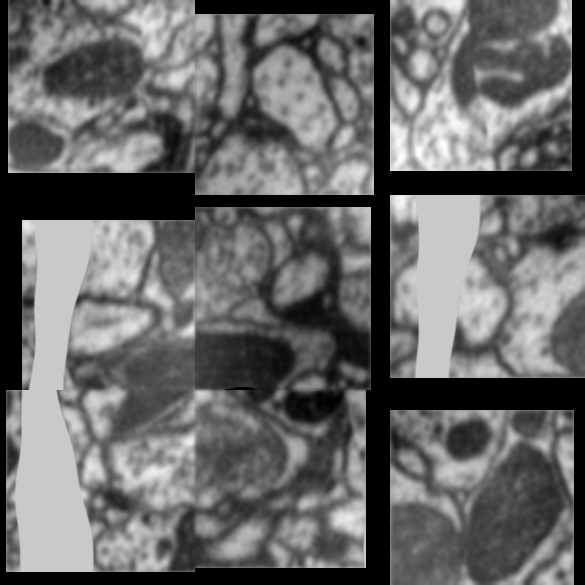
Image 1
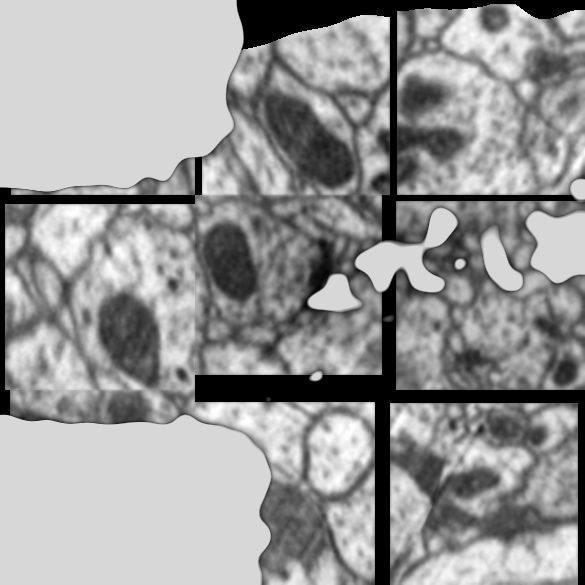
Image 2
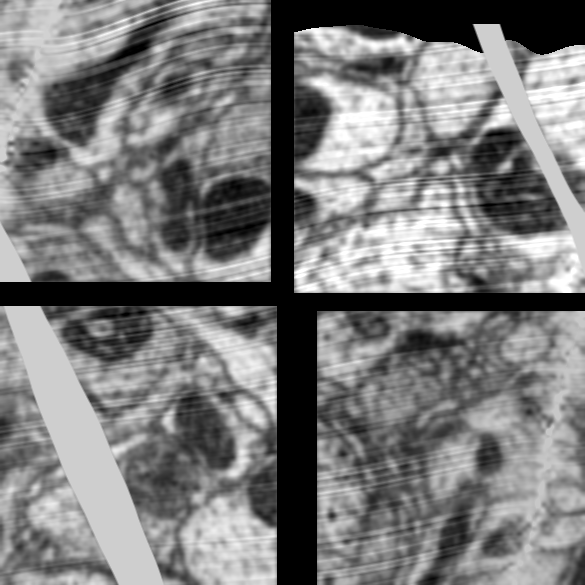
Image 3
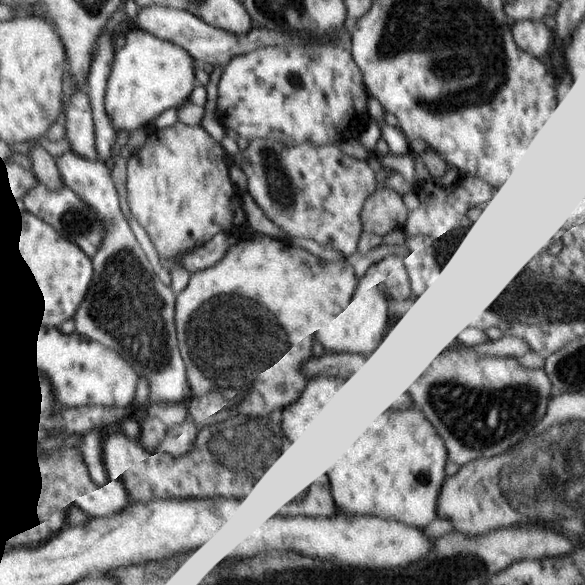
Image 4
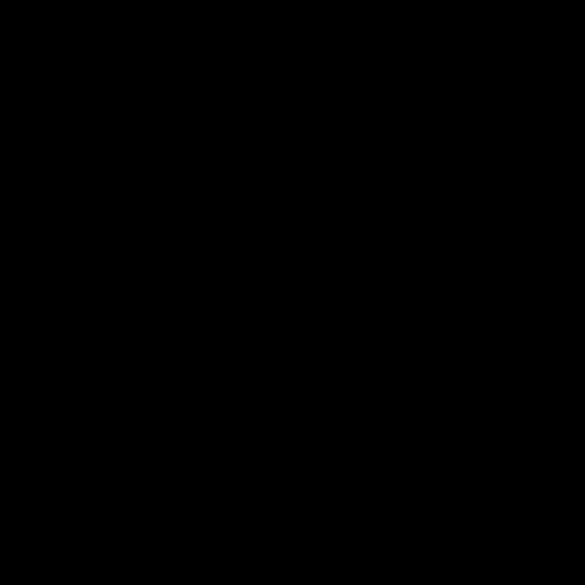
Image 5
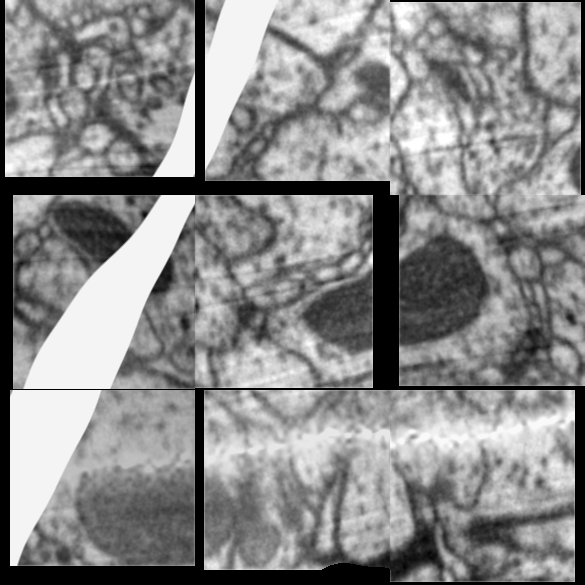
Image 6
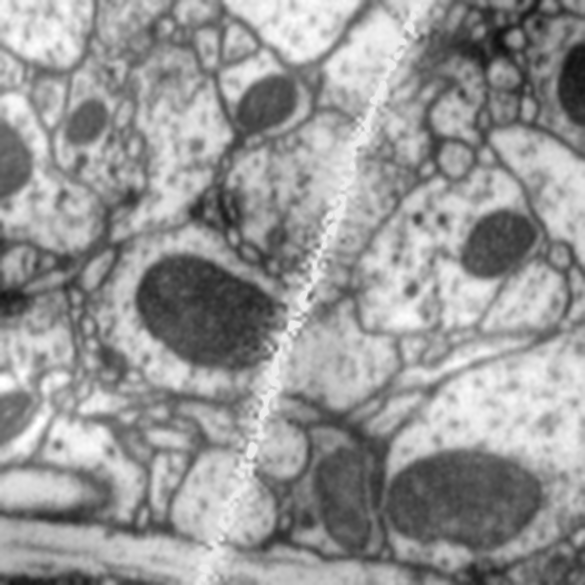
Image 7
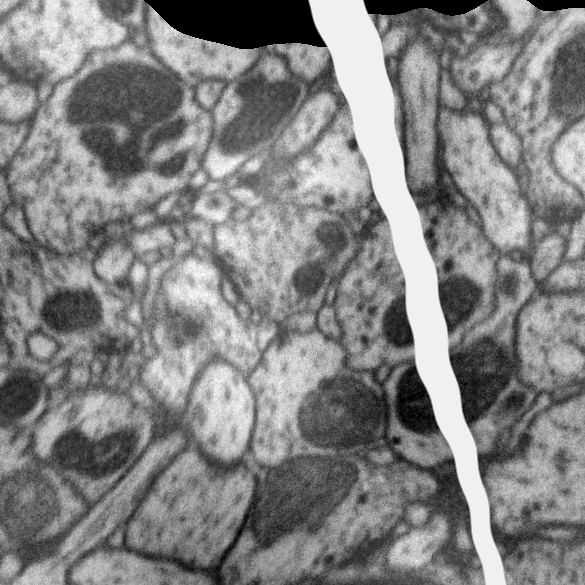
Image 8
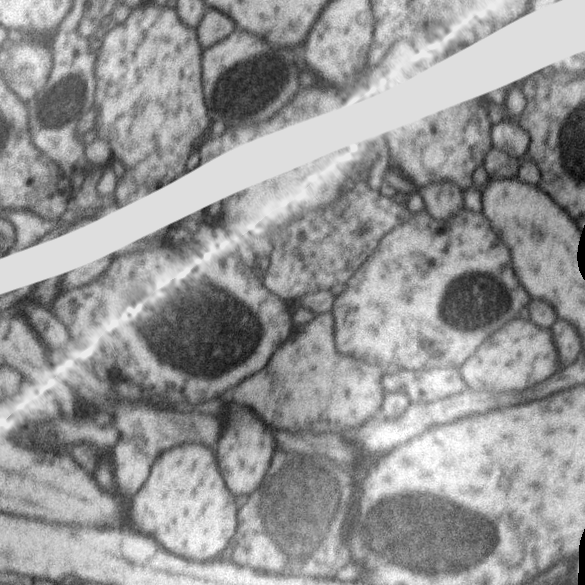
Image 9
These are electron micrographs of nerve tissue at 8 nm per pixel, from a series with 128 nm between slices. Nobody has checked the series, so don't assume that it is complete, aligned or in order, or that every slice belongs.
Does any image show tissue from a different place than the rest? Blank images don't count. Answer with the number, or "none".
3

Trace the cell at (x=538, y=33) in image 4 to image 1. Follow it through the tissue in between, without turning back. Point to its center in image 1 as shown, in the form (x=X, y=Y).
(x=423, y=64)

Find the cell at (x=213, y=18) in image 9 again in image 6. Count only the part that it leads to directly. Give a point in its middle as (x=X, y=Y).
(x=389, y=14)

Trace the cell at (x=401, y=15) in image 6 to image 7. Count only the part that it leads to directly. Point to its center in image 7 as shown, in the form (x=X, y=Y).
(x=190, y=10)

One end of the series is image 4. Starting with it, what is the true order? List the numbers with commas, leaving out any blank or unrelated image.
4, 1, 8, 2, 9, 7, 6

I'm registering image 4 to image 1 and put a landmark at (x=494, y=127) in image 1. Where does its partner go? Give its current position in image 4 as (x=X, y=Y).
(x=458, y=137)

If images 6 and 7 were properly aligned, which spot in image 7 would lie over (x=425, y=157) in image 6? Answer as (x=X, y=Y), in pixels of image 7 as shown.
(x=189, y=160)

